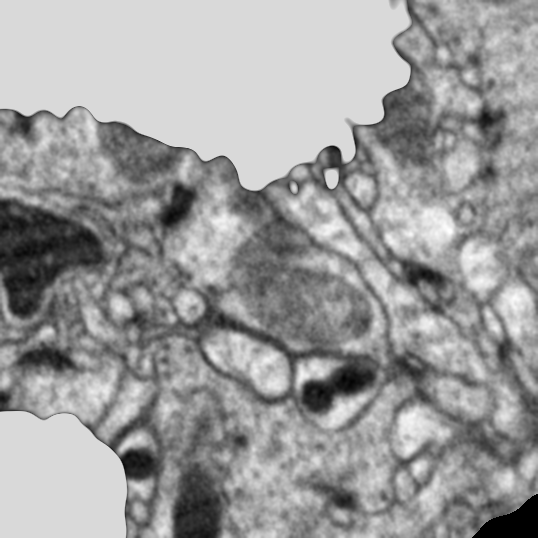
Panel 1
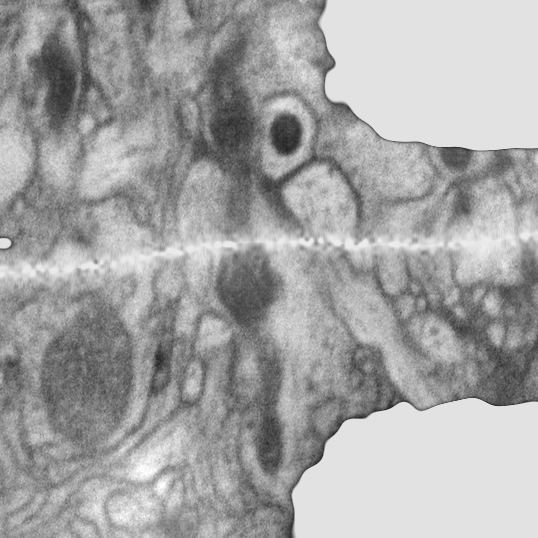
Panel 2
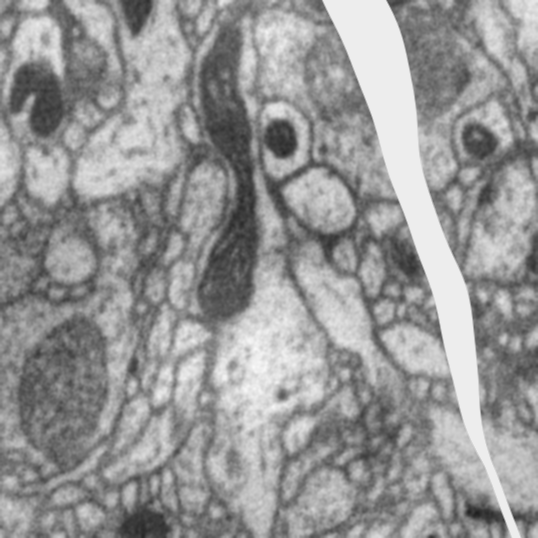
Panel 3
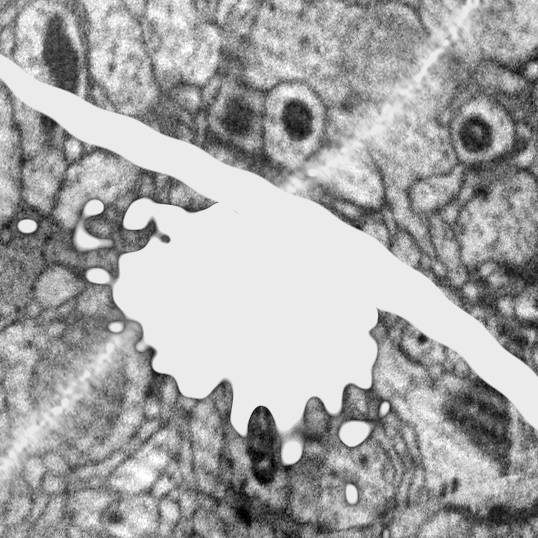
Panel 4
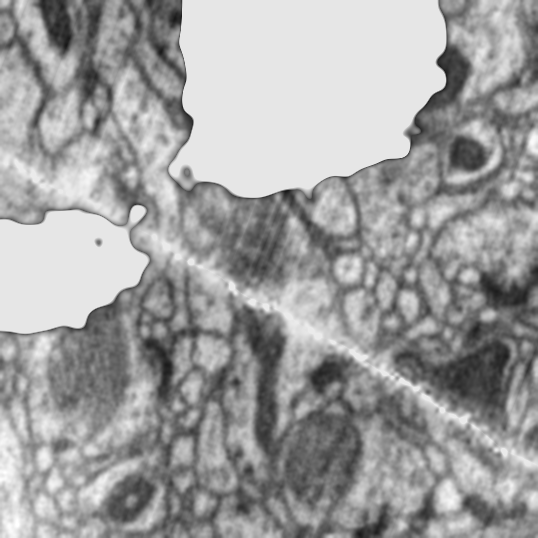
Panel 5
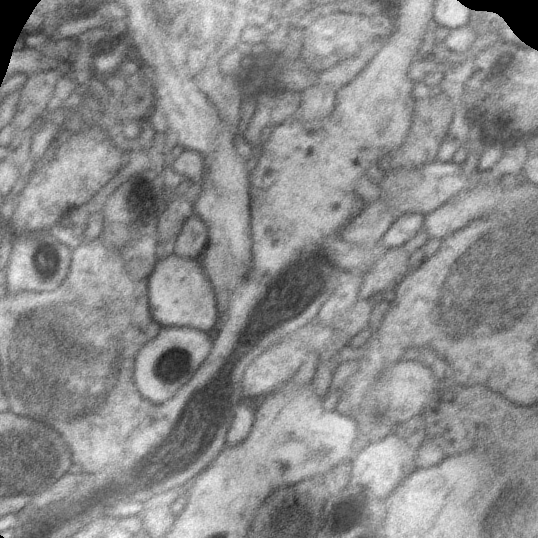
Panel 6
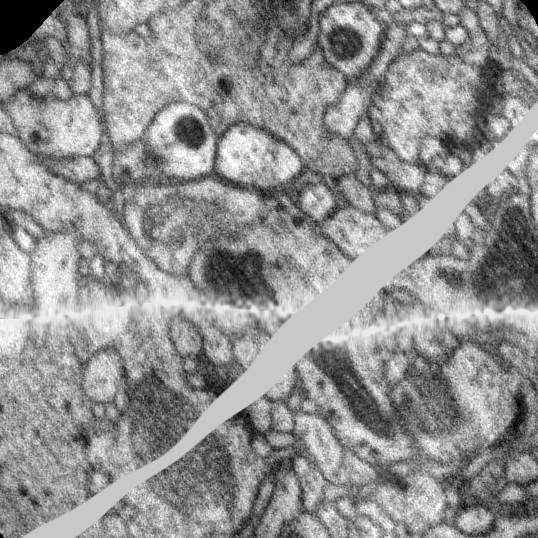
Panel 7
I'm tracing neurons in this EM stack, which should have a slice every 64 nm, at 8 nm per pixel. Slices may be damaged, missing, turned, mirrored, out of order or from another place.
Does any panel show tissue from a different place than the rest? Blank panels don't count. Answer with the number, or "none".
none

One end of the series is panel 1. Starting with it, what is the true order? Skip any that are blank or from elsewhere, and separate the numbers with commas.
1, 5, 7, 4, 2, 3, 6

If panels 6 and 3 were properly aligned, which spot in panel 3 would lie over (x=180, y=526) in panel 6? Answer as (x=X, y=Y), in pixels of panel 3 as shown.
(x=173, y=14)

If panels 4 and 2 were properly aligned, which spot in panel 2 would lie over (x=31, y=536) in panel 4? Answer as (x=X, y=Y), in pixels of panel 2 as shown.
(x=34, y=524)

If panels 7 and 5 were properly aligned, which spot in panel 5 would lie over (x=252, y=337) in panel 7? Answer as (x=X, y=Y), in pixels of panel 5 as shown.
(x=217, y=335)

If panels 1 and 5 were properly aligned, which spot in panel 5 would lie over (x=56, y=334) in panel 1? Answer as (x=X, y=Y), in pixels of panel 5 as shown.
(x=479, y=308)

